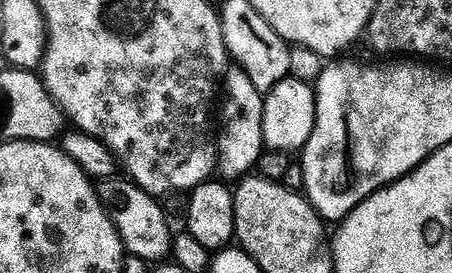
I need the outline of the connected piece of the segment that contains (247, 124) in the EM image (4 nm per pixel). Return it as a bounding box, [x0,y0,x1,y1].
[215,65,266,181]

